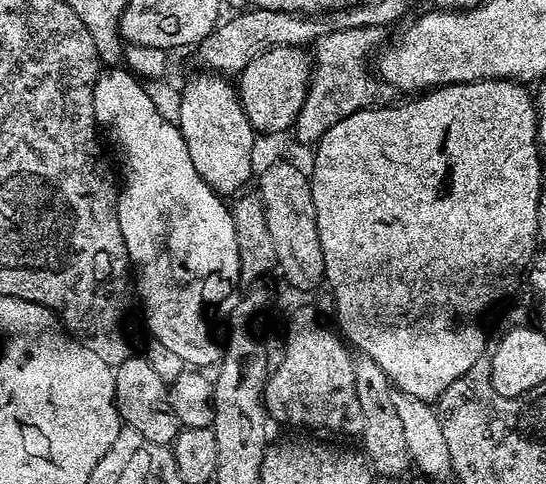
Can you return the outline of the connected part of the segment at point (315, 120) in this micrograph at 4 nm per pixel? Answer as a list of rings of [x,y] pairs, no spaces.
[[[347,27],[344,29],[329,29],[324,35],[320,35],[312,44],[313,59],[317,64],[312,64],[311,74],[309,76],[309,92],[303,101],[303,109],[297,114],[295,124],[295,132],[297,131],[297,139],[301,143],[316,144],[317,140],[322,139],[327,133],[327,129],[331,129],[331,125],[335,125],[341,119],[353,115],[357,111],[368,111],[370,107],[376,107],[382,102],[381,99],[385,95],[382,80],[376,74],[374,76],[369,72],[369,54],[380,48],[382,28],[379,27]]]

